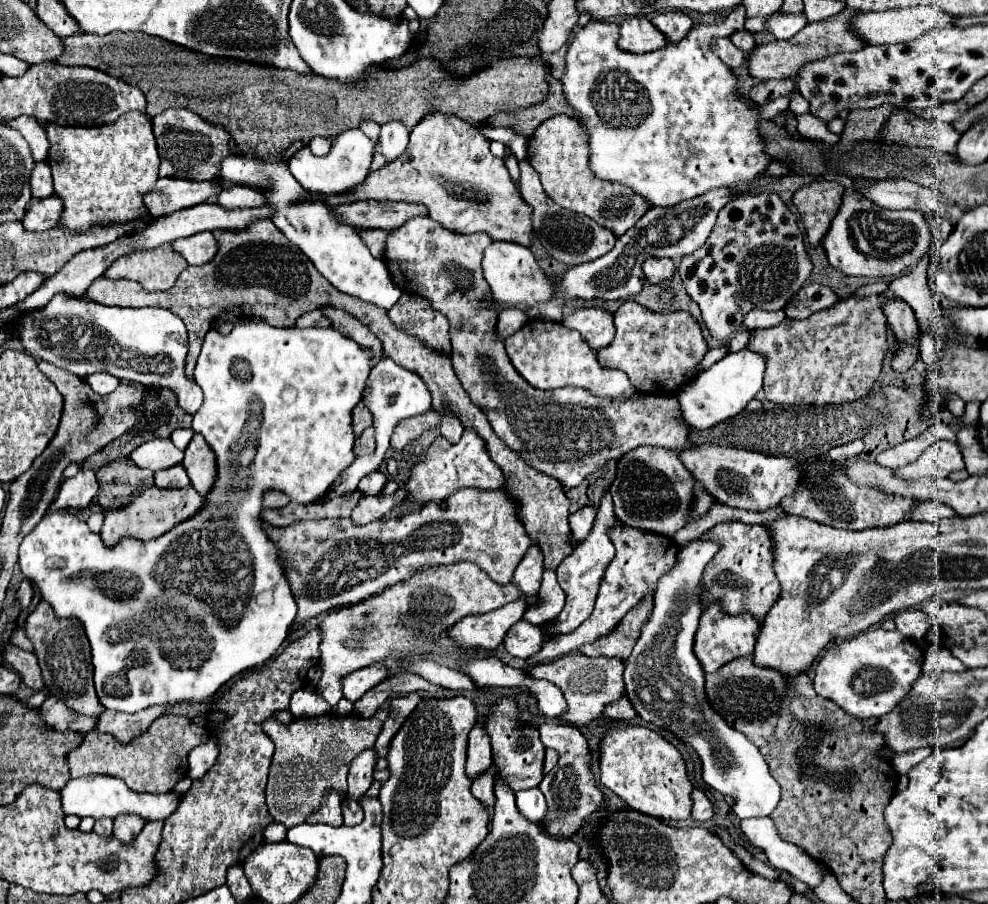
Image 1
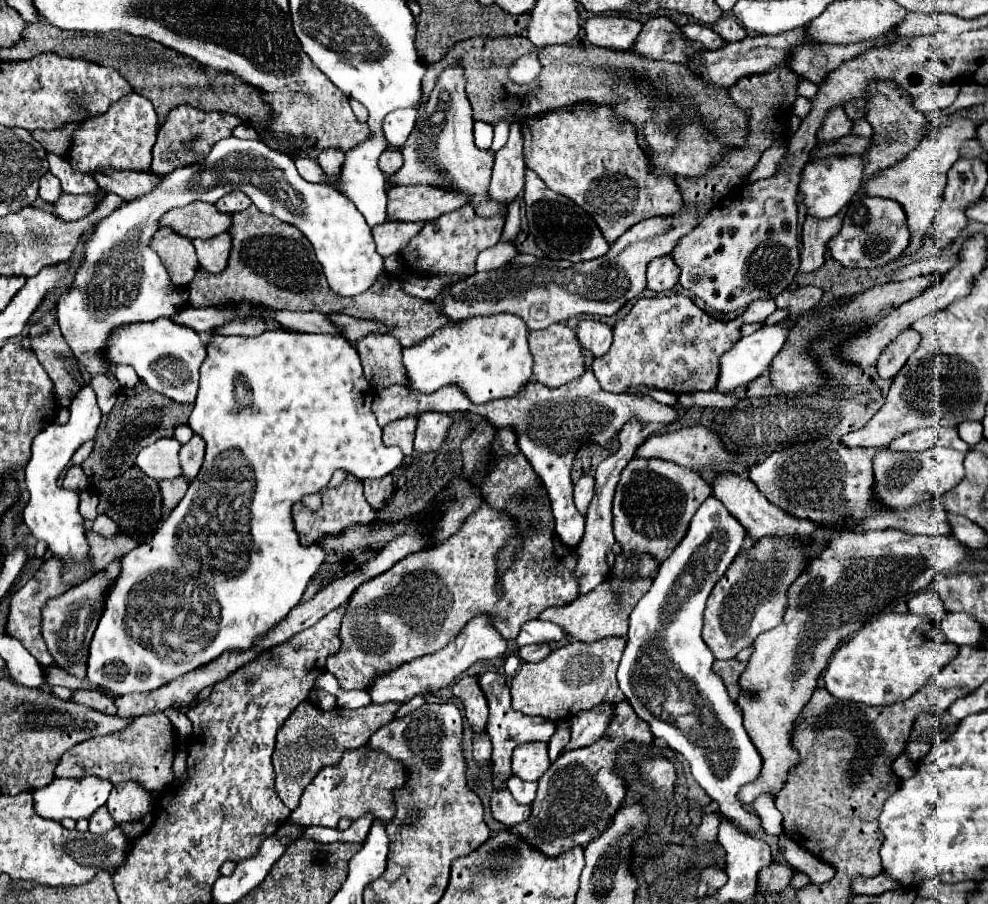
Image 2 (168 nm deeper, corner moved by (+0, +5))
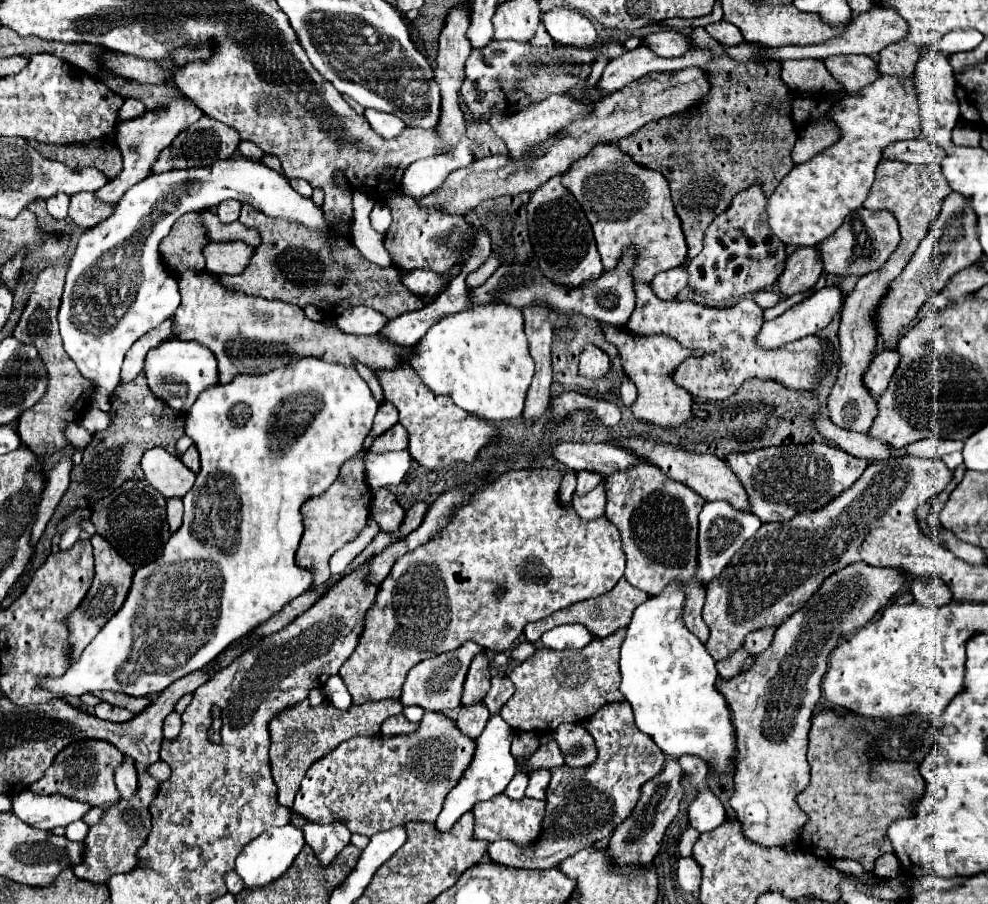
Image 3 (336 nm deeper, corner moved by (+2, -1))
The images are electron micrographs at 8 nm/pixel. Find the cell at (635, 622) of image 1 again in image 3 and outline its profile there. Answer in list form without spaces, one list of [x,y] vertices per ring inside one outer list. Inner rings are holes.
[[[621,578],[621,580],[619,580],[609,592],[605,592],[603,596],[577,602],[577,604],[573,604],[573,606],[569,606],[569,608],[563,608],[563,610],[559,610],[559,612],[555,612],[555,614],[551,614],[551,616],[543,618],[543,620],[529,622],[529,624],[523,628],[523,634],[525,634],[525,638],[527,638],[531,644],[535,644],[535,642],[541,638],[543,632],[547,632],[547,630],[551,630],[551,628],[555,628],[555,626],[561,626],[561,624],[575,624],[575,622],[577,622],[577,624],[587,626],[597,638],[603,638],[603,636],[613,634],[613,632],[619,630],[619,628],[629,626],[631,616],[633,616],[633,610],[635,610],[639,604],[643,604],[647,598],[649,598],[647,594],[643,594],[639,588],[631,586],[625,578]]]

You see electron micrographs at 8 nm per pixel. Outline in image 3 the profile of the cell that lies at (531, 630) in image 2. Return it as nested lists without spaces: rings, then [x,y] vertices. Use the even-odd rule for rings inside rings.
[[[563,624],[541,636],[545,648],[565,650],[565,648],[585,648],[595,636],[581,624]]]

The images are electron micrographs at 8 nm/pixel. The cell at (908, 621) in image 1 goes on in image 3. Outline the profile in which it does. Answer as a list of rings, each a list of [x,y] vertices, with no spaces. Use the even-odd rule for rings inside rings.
[[[913,578],[909,590],[923,606],[945,606],[951,600],[951,590],[939,578]]]

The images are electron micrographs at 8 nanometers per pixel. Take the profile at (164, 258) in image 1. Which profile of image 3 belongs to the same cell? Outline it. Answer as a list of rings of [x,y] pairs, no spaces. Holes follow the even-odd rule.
[[[201,212],[183,214],[171,228],[171,232],[159,244],[159,252],[167,270],[173,276],[185,270],[205,270],[203,248],[209,244],[207,228],[201,220]]]

